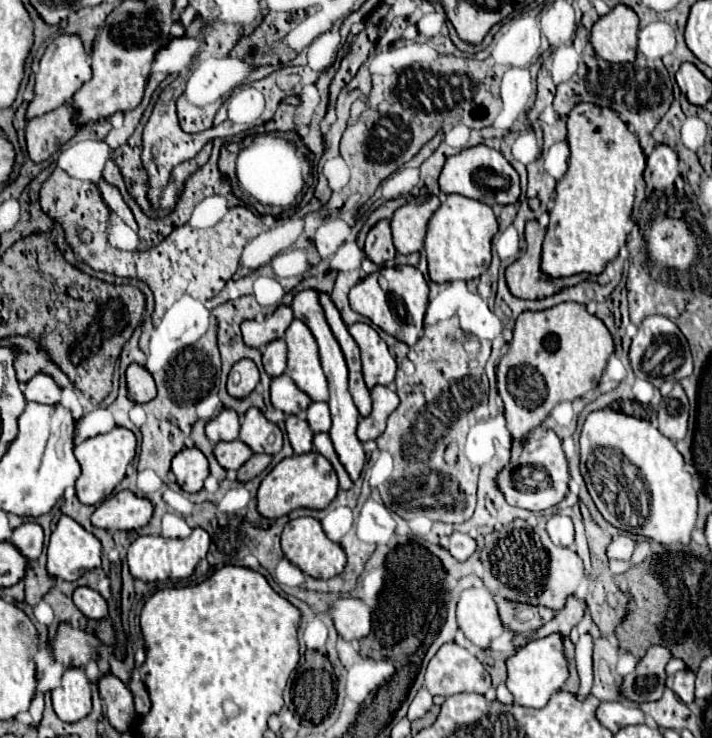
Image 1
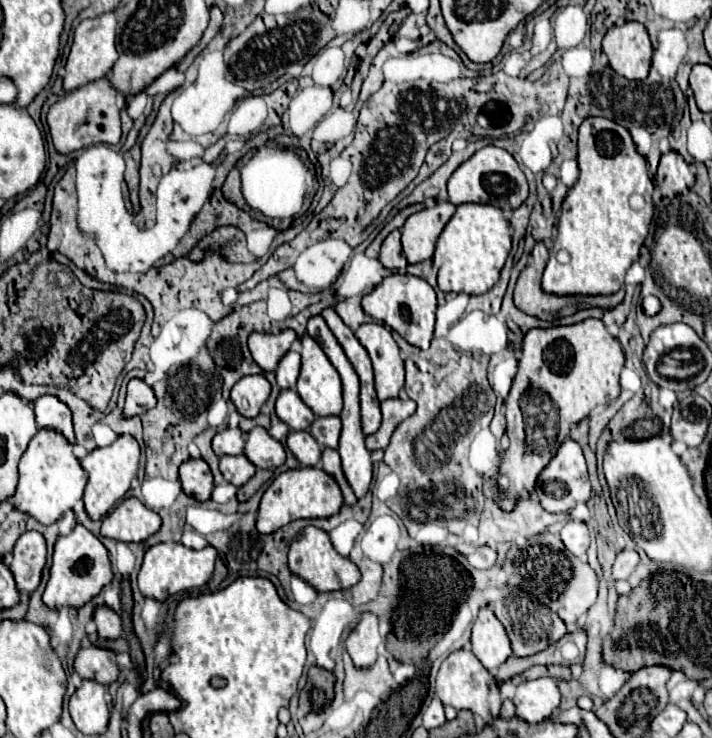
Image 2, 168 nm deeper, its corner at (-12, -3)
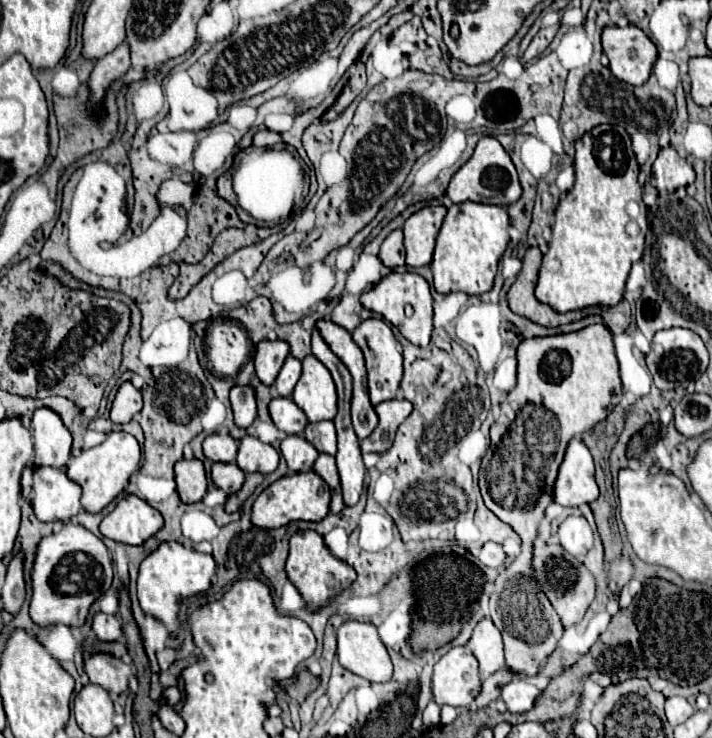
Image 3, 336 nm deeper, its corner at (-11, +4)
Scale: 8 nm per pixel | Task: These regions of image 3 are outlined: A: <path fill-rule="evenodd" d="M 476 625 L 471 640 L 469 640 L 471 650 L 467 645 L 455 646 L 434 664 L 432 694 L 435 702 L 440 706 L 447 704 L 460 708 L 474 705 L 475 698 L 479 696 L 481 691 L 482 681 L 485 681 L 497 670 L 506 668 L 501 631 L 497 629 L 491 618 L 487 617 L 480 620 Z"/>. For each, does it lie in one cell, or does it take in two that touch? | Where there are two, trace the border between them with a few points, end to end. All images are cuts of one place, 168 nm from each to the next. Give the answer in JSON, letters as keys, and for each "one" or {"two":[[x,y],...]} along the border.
{"A":{"two":[[471,649],[478,662],[479,677],[482,680]]}}

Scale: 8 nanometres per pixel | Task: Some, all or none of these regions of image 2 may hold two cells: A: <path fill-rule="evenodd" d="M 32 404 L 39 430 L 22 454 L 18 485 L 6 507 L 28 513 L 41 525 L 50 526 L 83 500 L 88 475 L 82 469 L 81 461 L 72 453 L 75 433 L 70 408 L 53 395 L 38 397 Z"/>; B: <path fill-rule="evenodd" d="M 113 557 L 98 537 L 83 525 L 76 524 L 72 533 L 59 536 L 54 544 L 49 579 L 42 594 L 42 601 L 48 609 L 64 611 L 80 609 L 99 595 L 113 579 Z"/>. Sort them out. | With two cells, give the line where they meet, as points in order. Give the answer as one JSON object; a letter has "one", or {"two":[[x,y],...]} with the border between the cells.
{"A":{"two":[[39,429],[48,428],[51,431],[58,432],[72,445]]},"B":"one"}

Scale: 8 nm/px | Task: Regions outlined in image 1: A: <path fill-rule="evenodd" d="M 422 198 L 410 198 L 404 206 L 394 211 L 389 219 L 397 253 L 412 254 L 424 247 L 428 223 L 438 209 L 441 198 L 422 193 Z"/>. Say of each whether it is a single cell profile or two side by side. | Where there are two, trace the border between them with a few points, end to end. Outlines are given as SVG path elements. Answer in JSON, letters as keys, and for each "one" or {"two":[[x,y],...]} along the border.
{"A":"one"}

